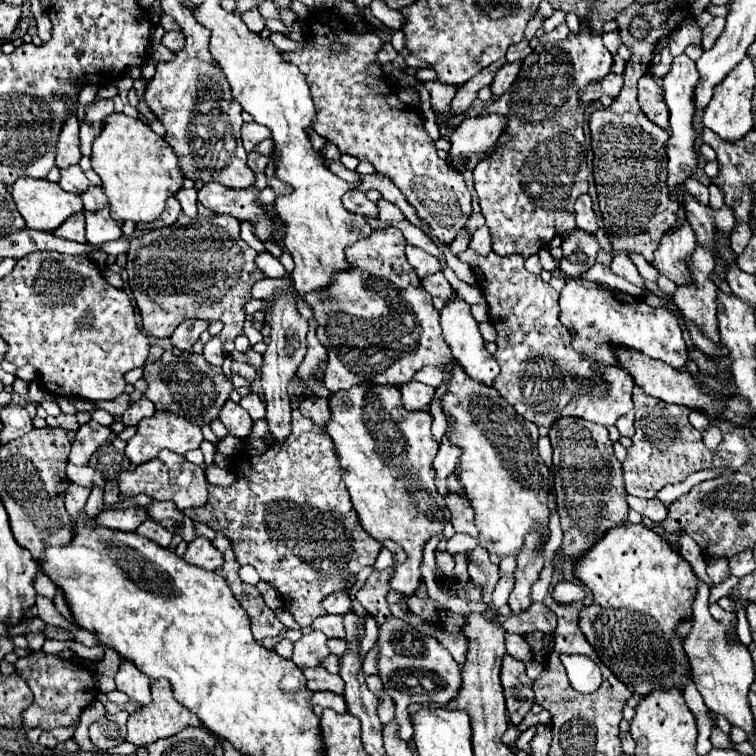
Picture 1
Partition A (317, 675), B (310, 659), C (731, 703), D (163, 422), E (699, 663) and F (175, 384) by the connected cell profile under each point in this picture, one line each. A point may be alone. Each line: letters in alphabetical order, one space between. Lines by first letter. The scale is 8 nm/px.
A
B
C E
D
F

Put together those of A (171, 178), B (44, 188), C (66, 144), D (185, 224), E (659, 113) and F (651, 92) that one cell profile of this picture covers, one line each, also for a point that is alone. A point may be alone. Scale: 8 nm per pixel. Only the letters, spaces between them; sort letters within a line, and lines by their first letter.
A
B
C
D
E F

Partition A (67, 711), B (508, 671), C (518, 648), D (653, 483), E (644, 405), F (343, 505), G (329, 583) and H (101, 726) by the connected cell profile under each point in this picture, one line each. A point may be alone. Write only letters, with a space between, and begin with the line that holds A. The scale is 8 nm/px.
A
B
C
D E
F G
H

